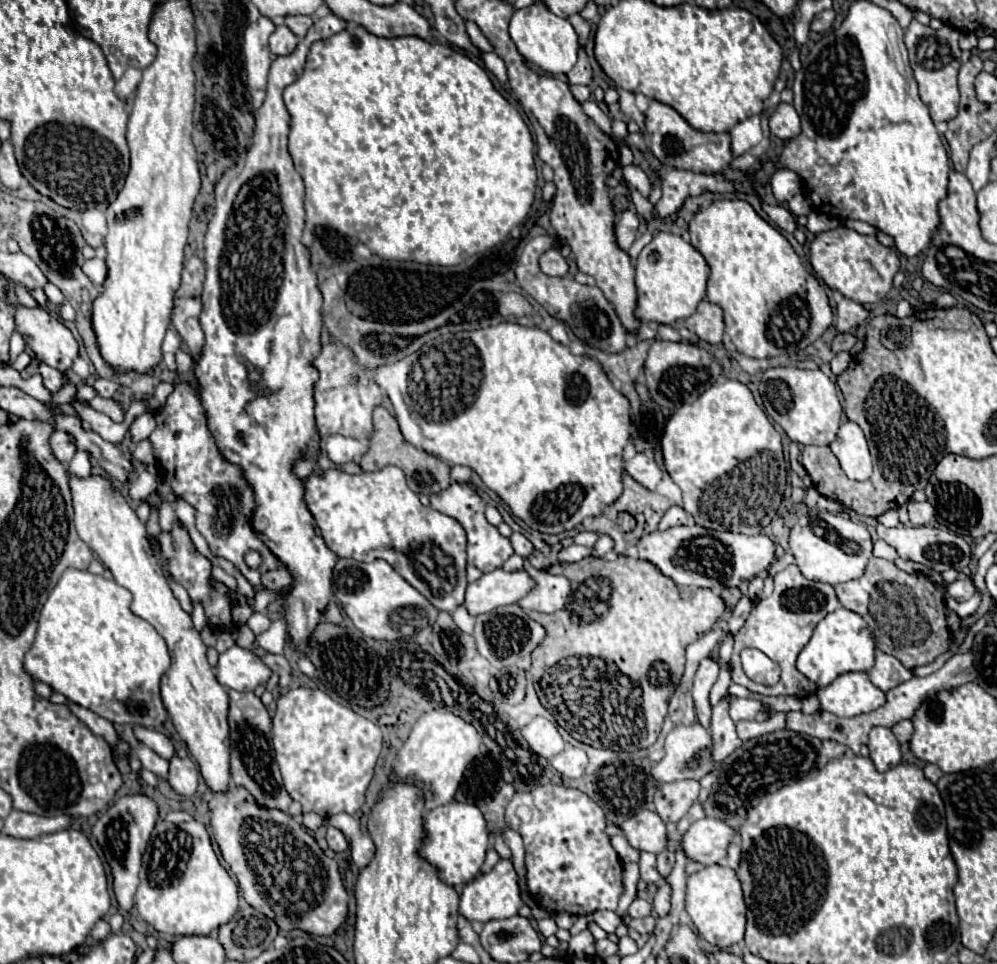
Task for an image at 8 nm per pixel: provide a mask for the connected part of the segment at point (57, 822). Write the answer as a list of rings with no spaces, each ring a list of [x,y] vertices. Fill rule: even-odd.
[[[13,810],[5,818],[3,832],[9,834],[9,836],[15,836],[15,838],[37,838],[41,834],[53,834],[53,832],[69,828],[71,820],[73,818],[67,816],[67,814],[45,818],[45,816],[39,816],[39,814]]]

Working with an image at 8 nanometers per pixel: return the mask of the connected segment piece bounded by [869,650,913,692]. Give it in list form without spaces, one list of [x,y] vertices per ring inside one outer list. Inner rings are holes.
[[[877,650],[877,658],[875,658],[875,666],[869,670],[869,680],[883,692],[889,692],[891,688],[899,686],[901,682],[911,680],[911,672],[905,668],[903,672],[903,664],[889,654],[883,654]]]

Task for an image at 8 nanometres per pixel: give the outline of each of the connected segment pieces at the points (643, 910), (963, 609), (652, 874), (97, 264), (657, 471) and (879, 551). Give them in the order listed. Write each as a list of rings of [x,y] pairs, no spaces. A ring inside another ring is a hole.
[[[635,898],[635,900],[631,902],[631,906],[629,906],[629,916],[631,916],[631,918],[643,918],[643,916],[649,916],[651,910],[653,910],[653,906],[651,906],[647,900]]]
[[[975,594],[973,598],[969,598],[969,600],[965,600],[965,602],[955,602],[953,598],[947,600],[947,606],[949,606],[953,612],[957,612],[961,618],[973,614],[973,612],[979,608],[979,604],[981,604],[981,596],[979,596],[979,594]]]
[[[641,852],[641,862],[639,862],[639,868],[641,868],[641,880],[645,880],[647,884],[657,884],[657,882],[661,882],[661,874],[657,872],[655,858],[657,858],[655,854]]]
[[[99,258],[87,260],[87,262],[83,264],[83,272],[85,272],[97,286],[101,286],[101,284],[105,282],[105,278],[107,278],[107,266],[105,266],[105,262],[99,260]]]
[[[635,454],[631,460],[625,462],[625,470],[627,474],[639,482],[641,486],[645,486],[647,490],[655,490],[655,486],[661,482],[663,478],[663,472],[661,468],[657,466],[657,462],[653,460],[653,456],[647,456],[647,454]]]
[[[877,540],[875,542],[875,548],[873,548],[873,554],[879,556],[879,558],[887,558],[887,560],[895,560],[897,558],[897,552],[893,546],[889,546],[887,542],[883,540]]]

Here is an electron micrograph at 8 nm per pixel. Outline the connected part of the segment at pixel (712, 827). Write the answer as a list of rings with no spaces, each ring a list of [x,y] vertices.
[[[717,818],[697,820],[683,836],[683,850],[691,860],[701,864],[717,864],[727,858],[727,848],[733,842],[735,830]]]

